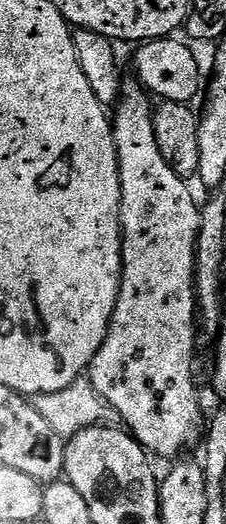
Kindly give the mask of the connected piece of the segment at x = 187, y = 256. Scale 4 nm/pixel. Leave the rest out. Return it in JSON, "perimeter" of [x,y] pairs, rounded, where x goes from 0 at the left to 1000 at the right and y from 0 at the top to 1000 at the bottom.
{"perimeter":[[[575,151],[540,160],[531,191],[491,216],[535,351],[535,546],[482,635],[438,670],[420,670],[420,685],[403,685],[385,721],[478,767],[487,782],[535,794],[531,809],[646,861],[681,874],[783,876],[832,849],[867,842],[876,847],[898,834],[889,758],[872,752],[881,622],[863,548],[863,471],[889,401],[881,384],[819,355],[832,353],[823,340],[757,326],[739,303],[704,290],[704,273],[686,273],[681,206],[681,195],[624,156]]]}

